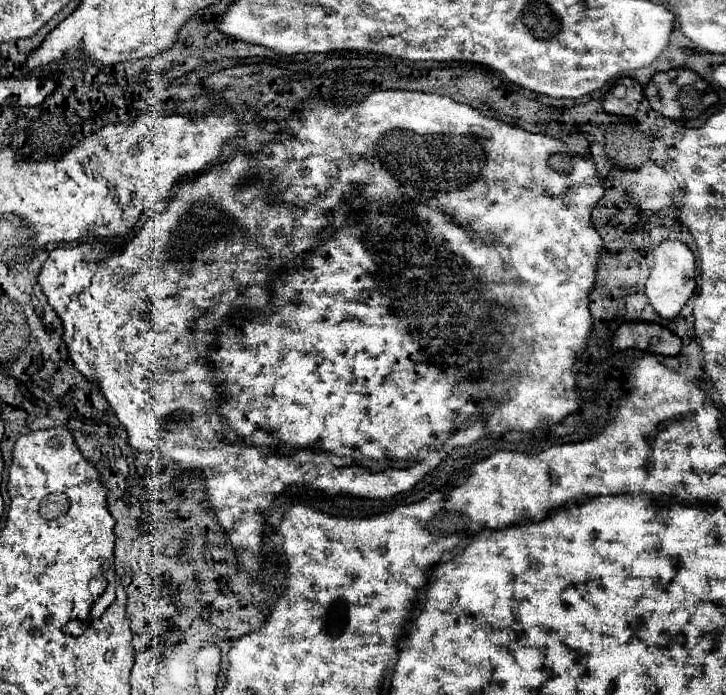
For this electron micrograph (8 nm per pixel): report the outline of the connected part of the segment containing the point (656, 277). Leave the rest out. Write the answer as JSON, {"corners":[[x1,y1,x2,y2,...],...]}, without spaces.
{"corners":[[662,241,654,249,654,267,646,281,646,295,650,299,650,305,658,311,664,319,674,319,690,299,690,295,696,289,696,261,694,253,688,249,682,241]]}

